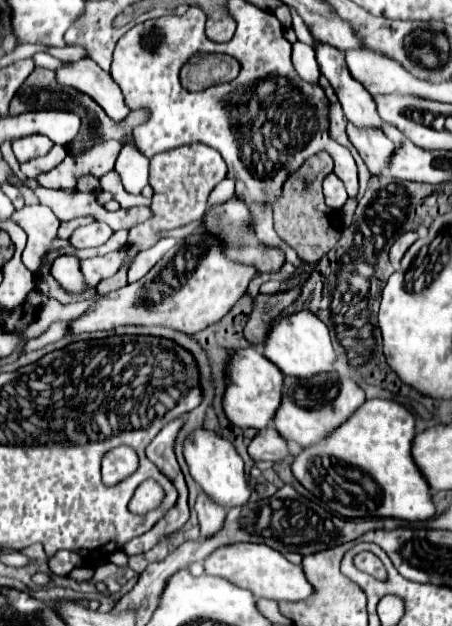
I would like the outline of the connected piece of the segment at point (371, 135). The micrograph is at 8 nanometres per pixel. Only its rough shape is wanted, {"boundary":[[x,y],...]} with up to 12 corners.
{"boundary":[[346,127],[370,173],[388,169],[394,143],[378,129]]}

